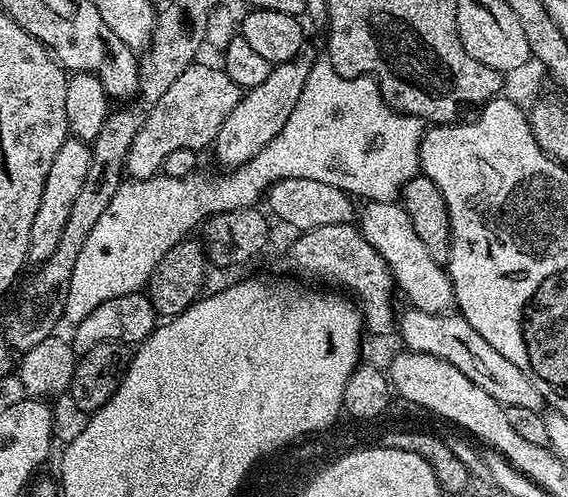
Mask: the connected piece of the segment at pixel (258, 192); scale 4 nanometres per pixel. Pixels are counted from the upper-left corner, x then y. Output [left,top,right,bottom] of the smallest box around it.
[65,62,422,326]

